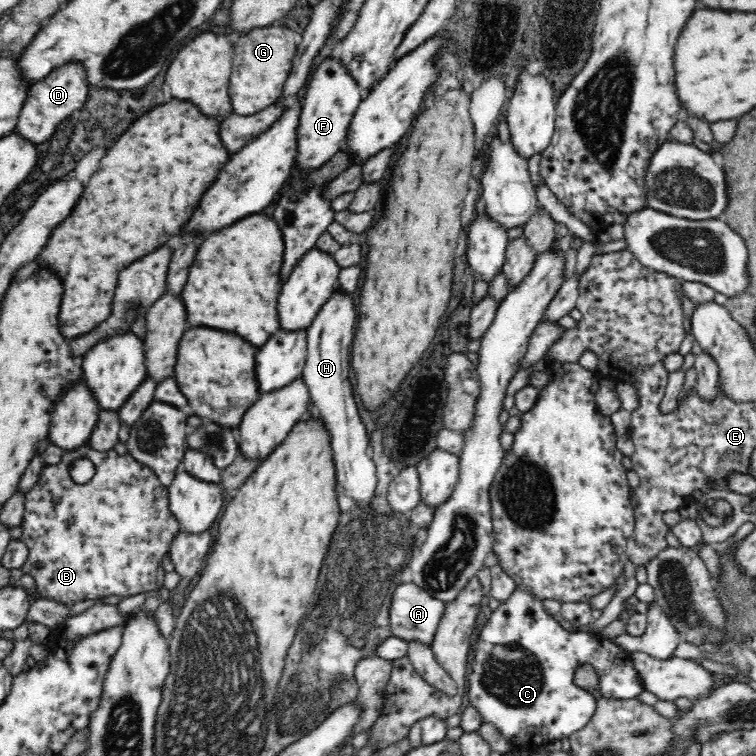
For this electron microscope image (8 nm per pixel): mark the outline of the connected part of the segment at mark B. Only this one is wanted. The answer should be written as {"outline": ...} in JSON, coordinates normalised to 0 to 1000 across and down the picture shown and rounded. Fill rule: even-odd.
{"outline":[[[116,586],[110,587],[102,597],[83,599],[77,612],[60,615],[42,648],[33,653],[32,683],[26,698],[29,708],[24,712],[24,716],[29,716],[38,730],[34,745],[28,750],[30,761],[45,765],[53,784],[52,792],[71,794],[91,804],[106,795],[127,794],[146,788],[153,788],[164,794],[210,778],[208,772],[209,747],[213,746],[214,738],[224,730],[226,717],[229,716],[228,709],[238,702],[238,694],[235,694],[233,684],[222,673],[222,647],[214,644],[214,639],[209,636],[209,631],[206,631],[201,620],[183,615],[183,610],[177,610],[177,606],[172,604],[172,599],[168,599],[165,603],[157,603],[151,594],[139,599],[131,599],[122,594]],[[111,606],[120,608],[126,614],[126,628],[116,640],[101,640],[101,638],[95,636],[90,624],[98,608]],[[50,743],[56,745],[53,754],[48,751]]]}

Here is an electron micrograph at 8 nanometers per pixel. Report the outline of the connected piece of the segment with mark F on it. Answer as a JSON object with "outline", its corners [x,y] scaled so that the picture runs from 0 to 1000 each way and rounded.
{"outline":[[[444,73],[429,79],[418,90],[399,135],[392,177],[393,206],[389,209],[389,224],[407,233],[430,218],[442,204],[447,204],[451,200],[450,189],[456,185],[474,140],[487,127],[487,123],[480,123],[474,115],[468,103],[463,102],[460,91]]]}

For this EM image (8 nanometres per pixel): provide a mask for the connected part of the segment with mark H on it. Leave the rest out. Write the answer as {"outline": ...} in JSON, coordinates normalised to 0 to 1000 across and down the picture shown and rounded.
{"outline":[[[442,385],[406,438],[406,472],[399,500],[407,512],[411,532],[418,534],[430,565],[438,577],[446,638],[458,656],[468,660],[468,668],[485,671],[499,647],[499,619],[487,602],[487,570],[474,548],[474,537],[466,529],[466,513],[460,508],[463,495],[463,460],[471,431],[471,402],[463,390]]]}

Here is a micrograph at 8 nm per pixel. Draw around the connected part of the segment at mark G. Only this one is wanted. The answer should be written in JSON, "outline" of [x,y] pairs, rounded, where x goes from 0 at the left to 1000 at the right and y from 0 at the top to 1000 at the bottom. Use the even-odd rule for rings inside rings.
{"outline":[[[370,29],[357,36],[339,36],[324,45],[312,46],[315,56],[310,56],[310,79],[303,108],[303,130],[310,151],[316,153],[340,151],[372,130],[393,67],[389,45],[390,42],[376,29]]]}

